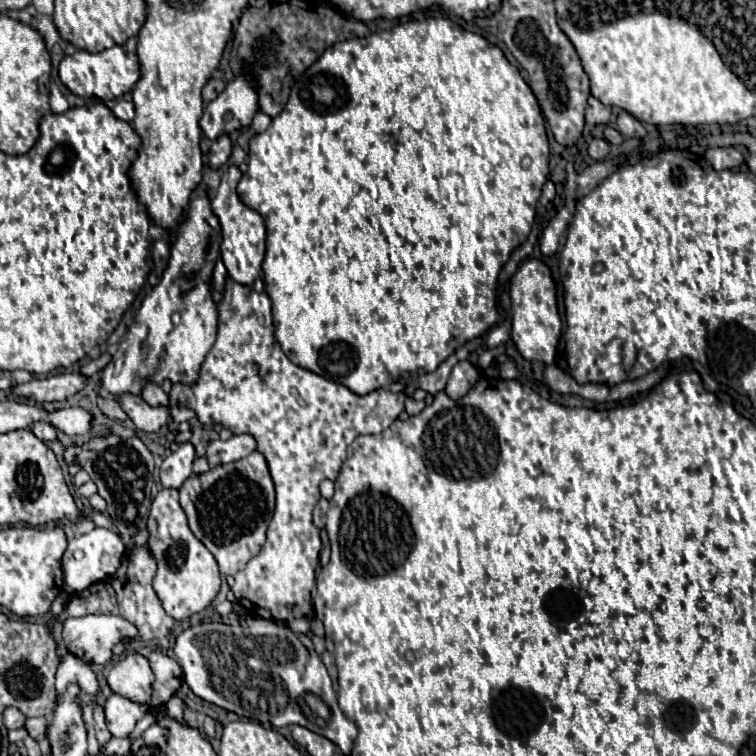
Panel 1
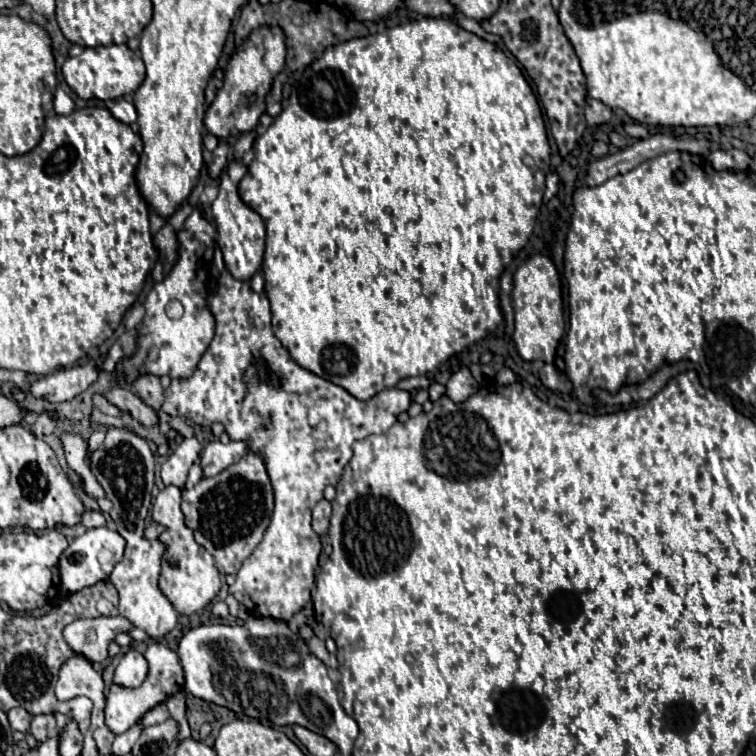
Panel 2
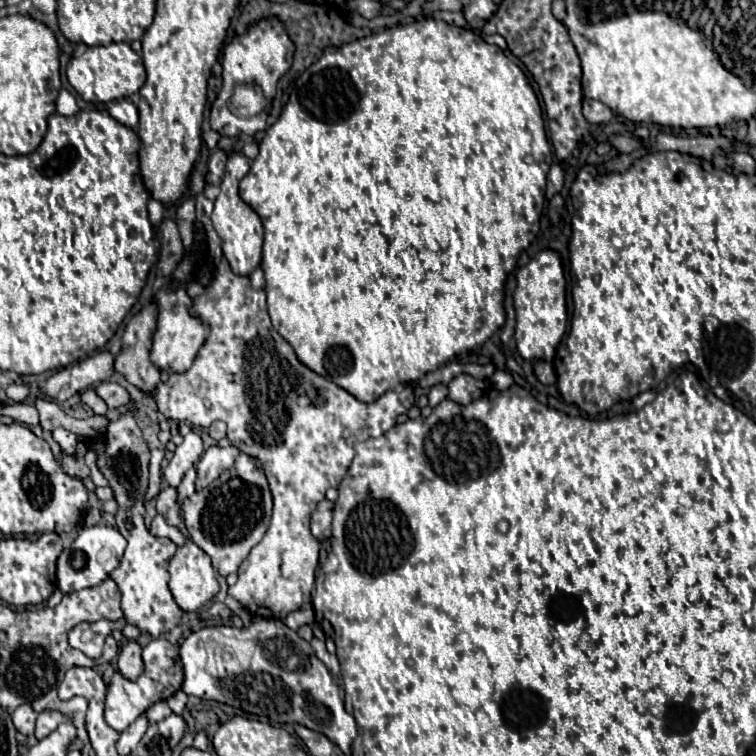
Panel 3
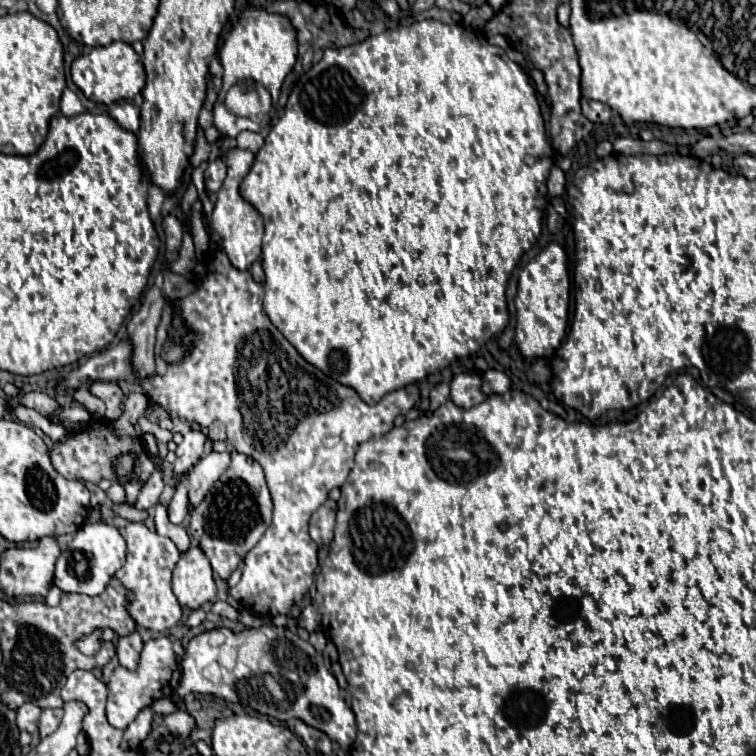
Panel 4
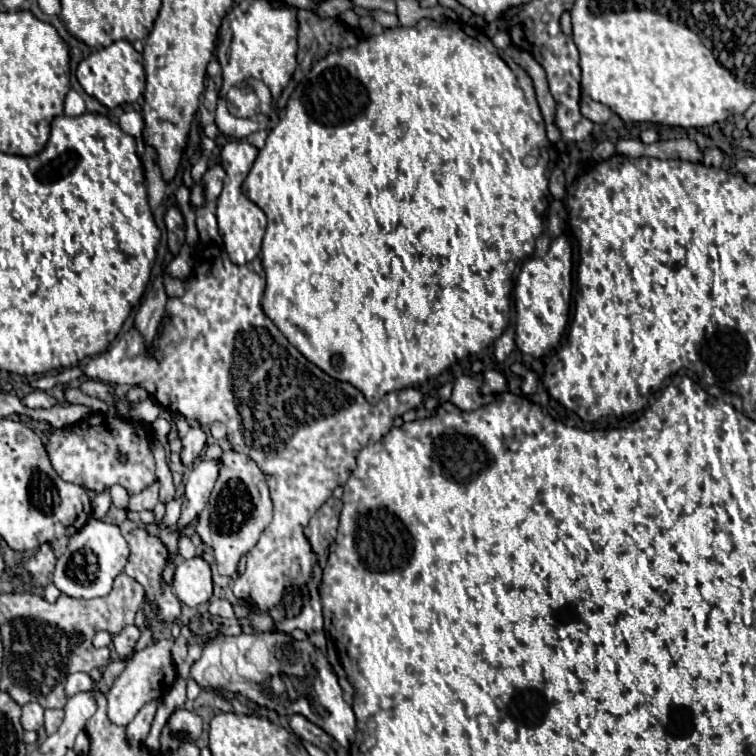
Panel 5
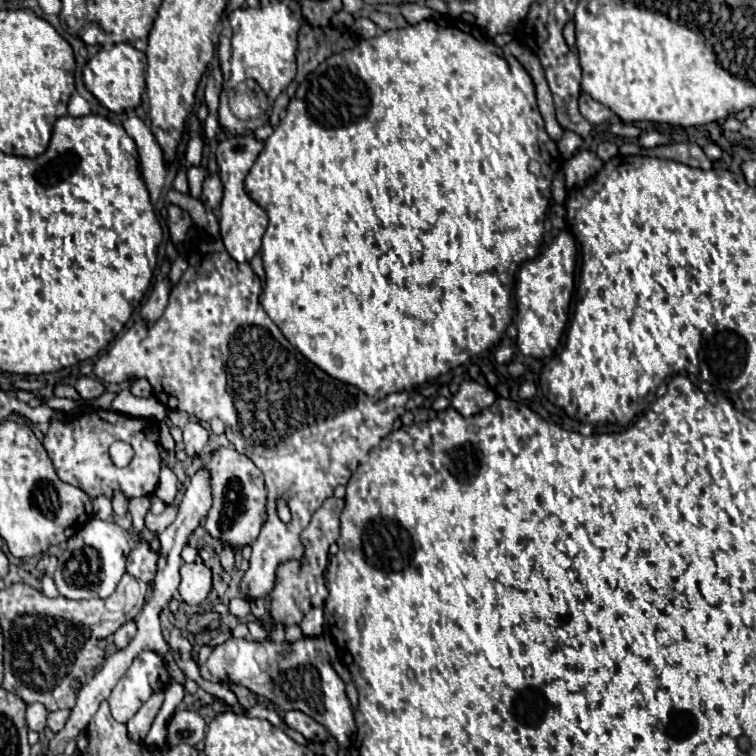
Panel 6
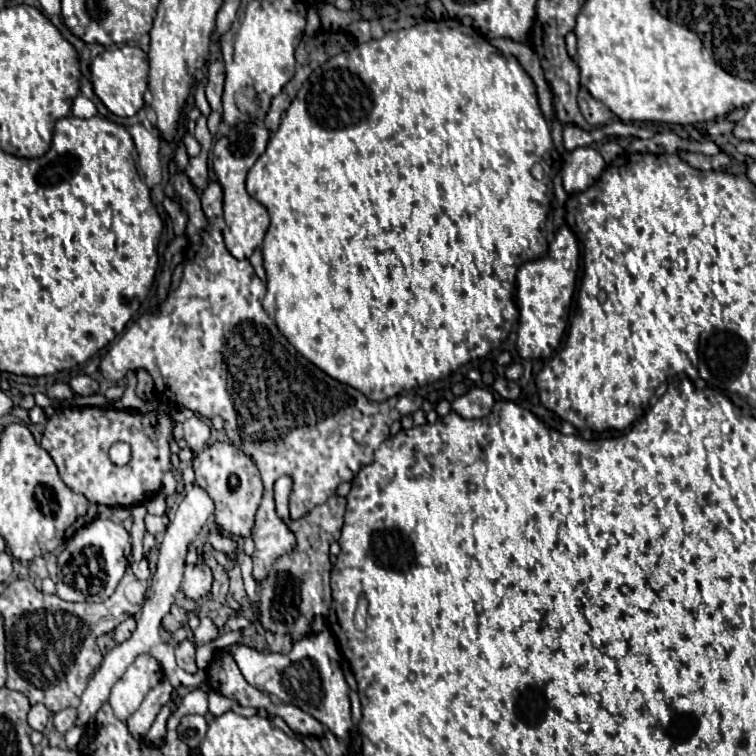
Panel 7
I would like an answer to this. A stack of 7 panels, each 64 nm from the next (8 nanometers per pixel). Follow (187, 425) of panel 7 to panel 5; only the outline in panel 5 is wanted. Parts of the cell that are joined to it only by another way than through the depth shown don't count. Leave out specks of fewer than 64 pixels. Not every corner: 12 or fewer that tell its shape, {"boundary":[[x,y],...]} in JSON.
{"boundary":[[192,426],[182,438],[182,464],[192,466],[206,448],[206,434]]}

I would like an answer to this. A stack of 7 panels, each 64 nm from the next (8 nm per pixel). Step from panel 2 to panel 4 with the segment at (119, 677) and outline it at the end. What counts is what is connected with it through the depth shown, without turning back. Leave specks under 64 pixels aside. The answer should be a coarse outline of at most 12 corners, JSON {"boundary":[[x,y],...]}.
{"boundary":[[138,632],[118,638],[120,666],[136,670],[142,650]]}

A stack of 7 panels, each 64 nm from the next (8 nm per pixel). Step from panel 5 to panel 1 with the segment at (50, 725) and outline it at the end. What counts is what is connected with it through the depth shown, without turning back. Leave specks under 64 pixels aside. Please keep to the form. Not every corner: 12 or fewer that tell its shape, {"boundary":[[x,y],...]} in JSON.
{"boundary":[[26,718],[24,728],[40,744],[46,744],[46,718]]}

